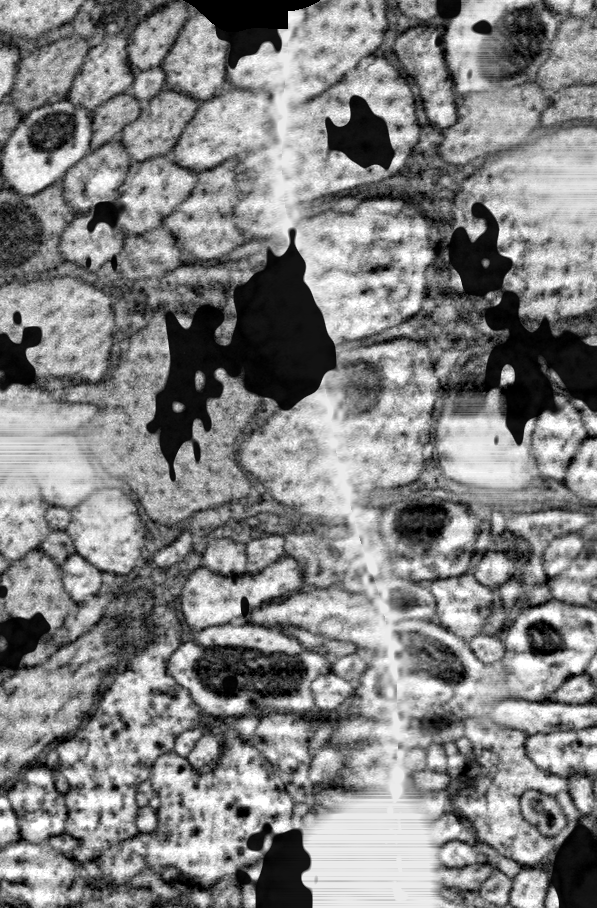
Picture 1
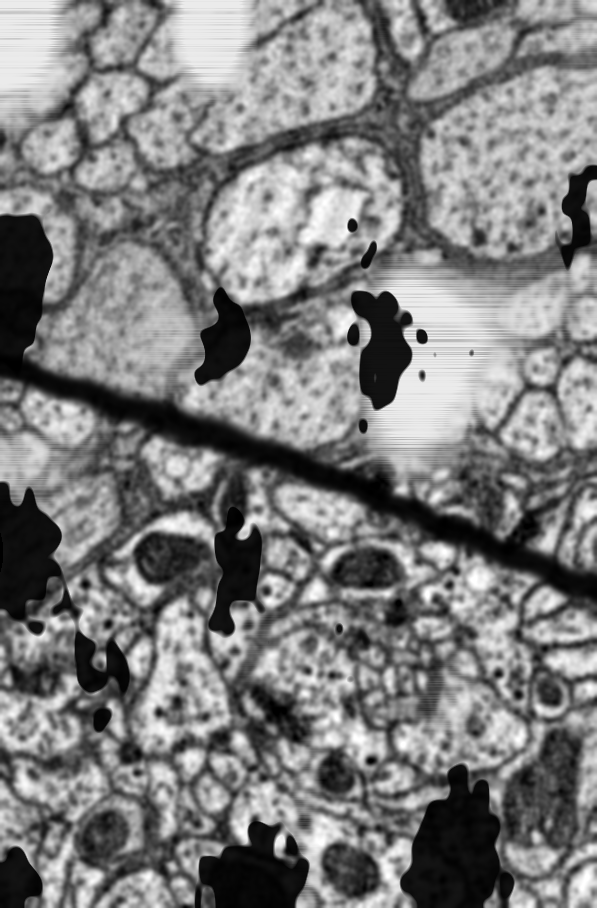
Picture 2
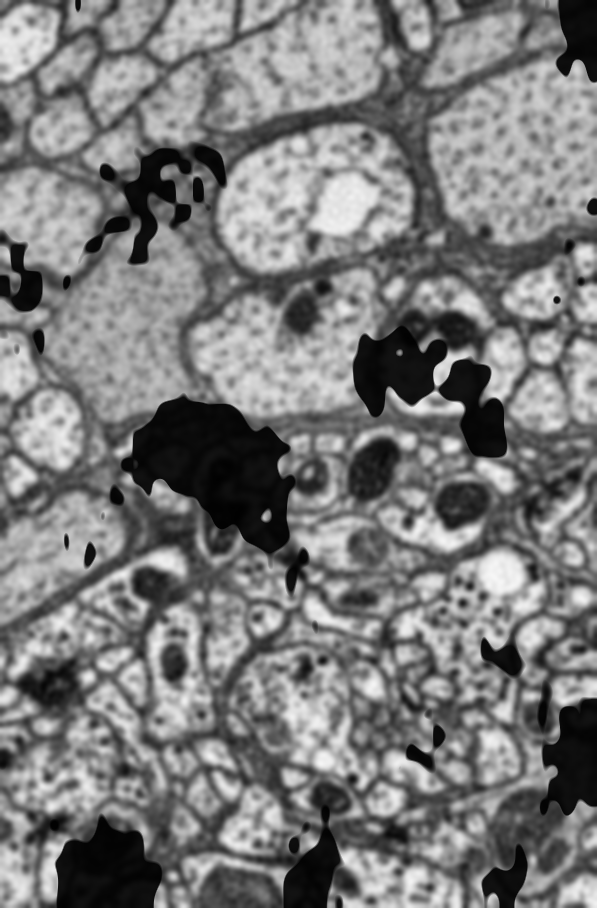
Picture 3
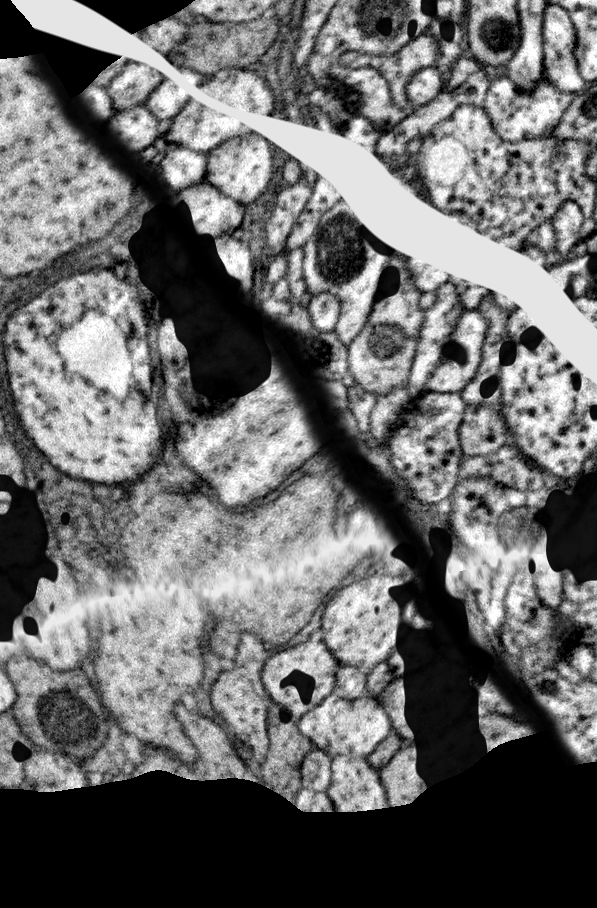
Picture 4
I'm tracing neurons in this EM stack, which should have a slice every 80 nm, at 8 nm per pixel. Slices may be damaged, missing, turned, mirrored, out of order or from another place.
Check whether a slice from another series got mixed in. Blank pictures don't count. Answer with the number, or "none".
none

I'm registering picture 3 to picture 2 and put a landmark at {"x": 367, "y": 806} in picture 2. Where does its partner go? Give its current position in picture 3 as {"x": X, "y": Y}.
{"x": 361, "y": 822}

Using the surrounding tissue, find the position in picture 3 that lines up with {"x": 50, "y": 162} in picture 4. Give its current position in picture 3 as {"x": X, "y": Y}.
{"x": 531, "y": 159}

